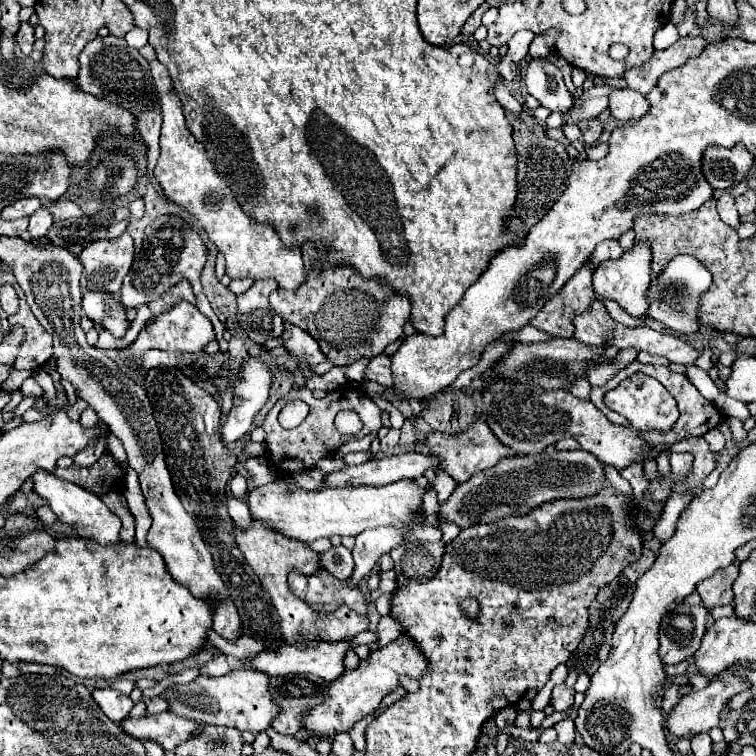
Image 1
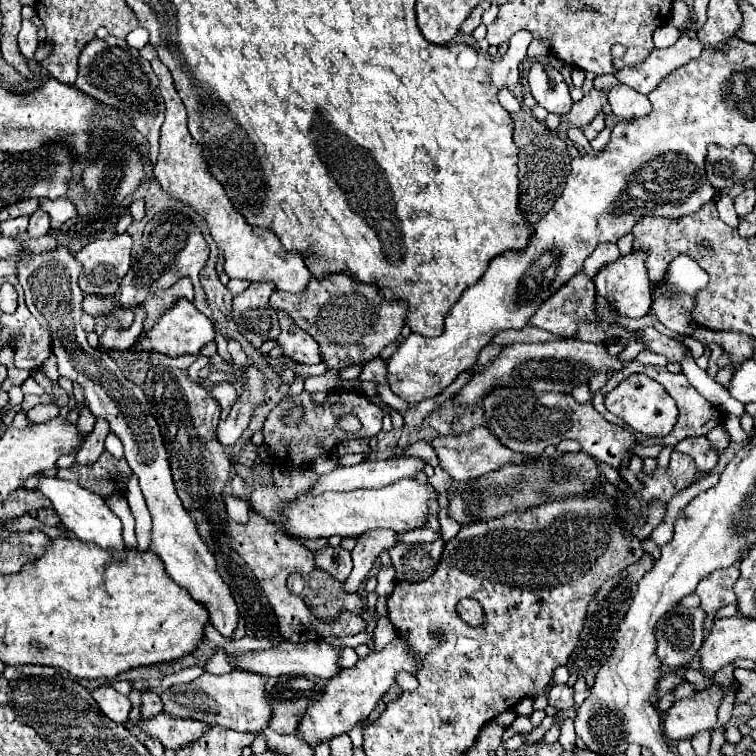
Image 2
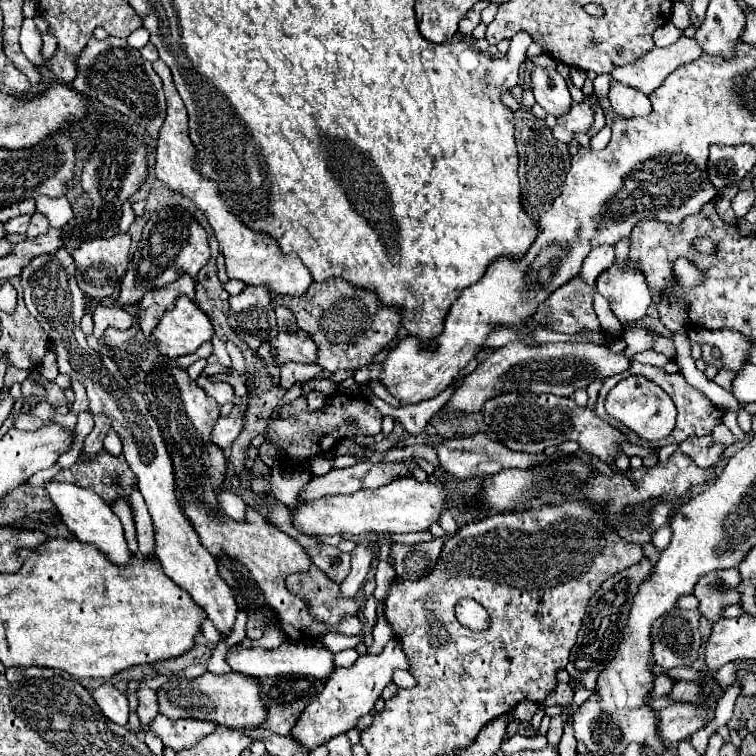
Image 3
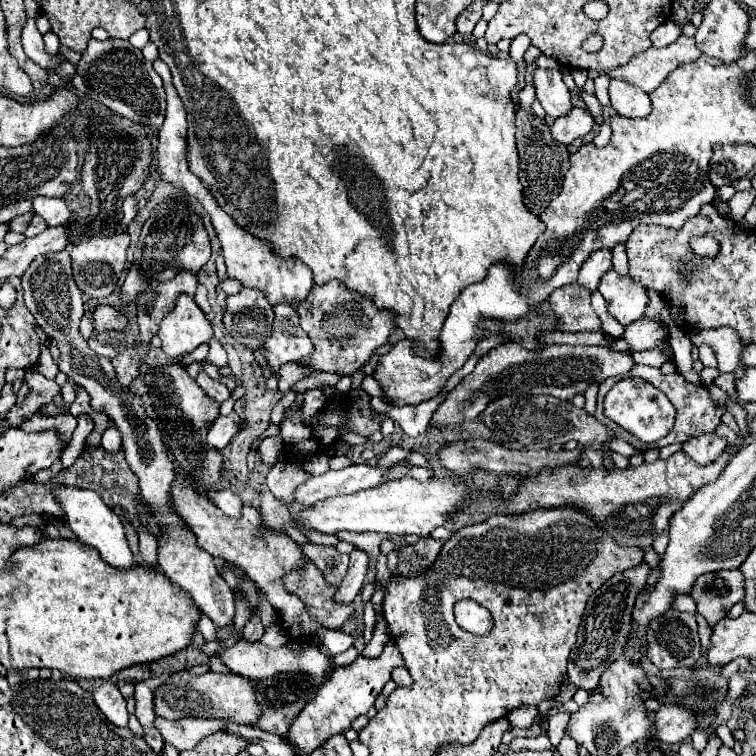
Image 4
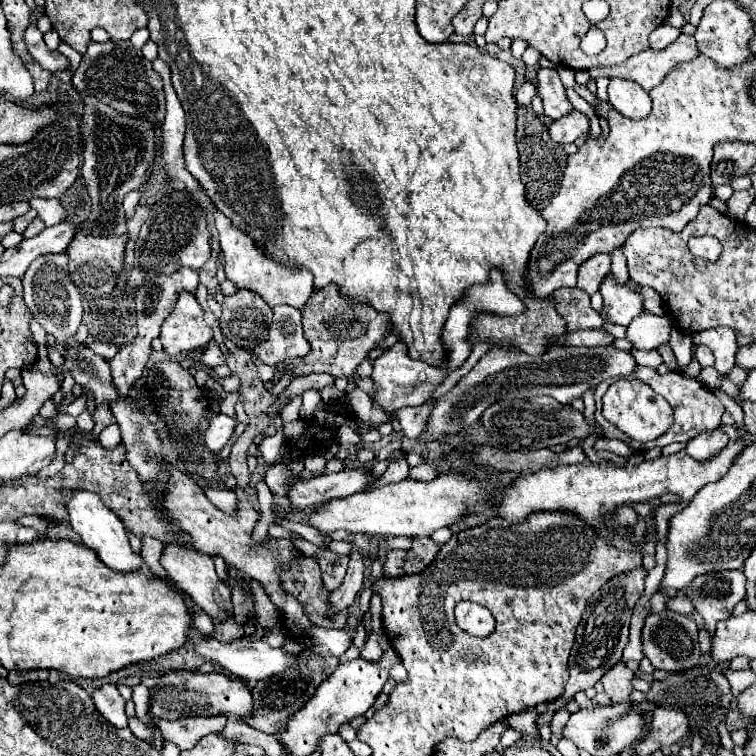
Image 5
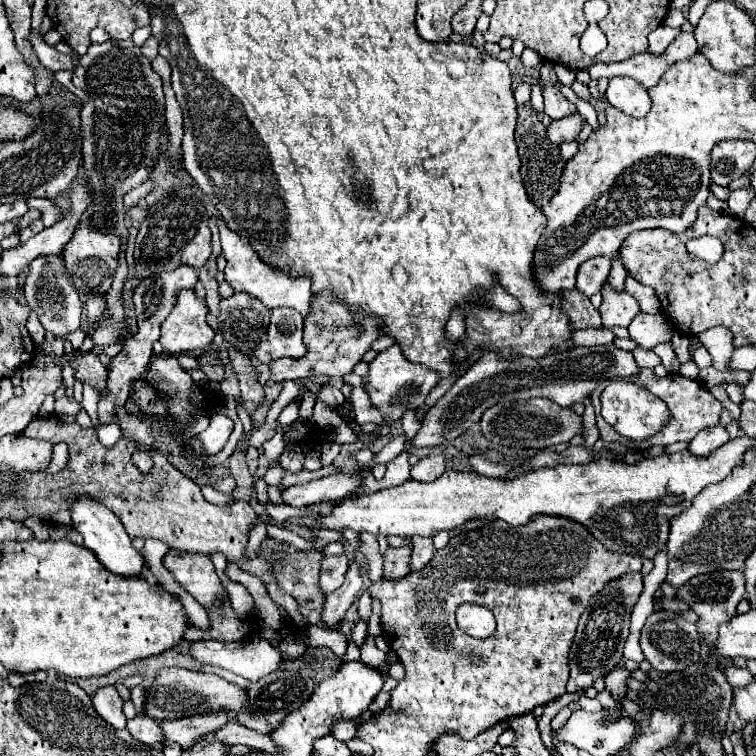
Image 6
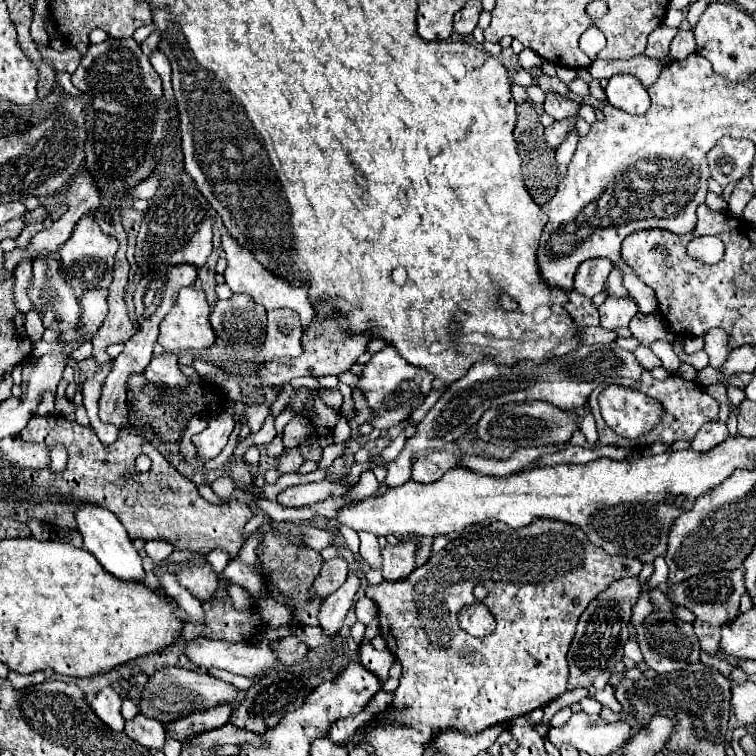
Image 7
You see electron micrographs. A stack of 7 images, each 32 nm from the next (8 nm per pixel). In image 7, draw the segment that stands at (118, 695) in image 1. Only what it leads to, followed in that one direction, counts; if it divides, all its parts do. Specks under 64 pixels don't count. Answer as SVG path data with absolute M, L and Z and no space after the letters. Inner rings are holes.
M108 686L108 688L98 692L98 696L90 704L90 708L110 730L122 732L124 730L124 718L120 714L120 704L122 704L122 698Z

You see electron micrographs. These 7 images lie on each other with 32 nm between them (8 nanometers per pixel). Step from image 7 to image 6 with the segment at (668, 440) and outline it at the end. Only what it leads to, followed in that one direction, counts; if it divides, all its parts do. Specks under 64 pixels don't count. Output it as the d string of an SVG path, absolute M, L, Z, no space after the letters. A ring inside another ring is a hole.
M642 368L640 374L644 374L644 380L648 380L648 386L656 386L656 390L660 390L660 400L664 400L666 406L668 406L668 410L670 410L670 420L668 420L668 424L666 424L660 432L656 432L654 436L650 436L650 438L646 438L646 440L640 440L640 442L632 442L632 440L624 438L624 436L618 436L618 434L610 428L610 424L600 416L600 394L602 394L602 390L604 390L604 386L608 386L608 382L610 382L610 380L604 380L604 382L600 382L600 384L594 388L594 392L590 394L592 404L594 404L594 410L596 410L596 424L598 424L598 430L600 430L600 438L602 438L604 442L620 442L620 444L626 446L628 450L646 450L646 448L650 448L650 446L654 446L654 444L668 446L668 444L674 444L674 442L678 442L678 440L690 442L690 440L700 432L700 428L706 428L706 426L712 426L712 424L718 424L718 422L720 422L722 404L720 404L700 382L688 380L688 378L680 376L680 374L668 374L668 376L664 376L664 378L656 378L650 368Z

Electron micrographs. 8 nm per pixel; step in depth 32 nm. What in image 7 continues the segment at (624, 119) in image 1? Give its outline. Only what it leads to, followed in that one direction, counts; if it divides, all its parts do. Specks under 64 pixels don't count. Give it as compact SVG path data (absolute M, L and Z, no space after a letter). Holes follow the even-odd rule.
M632 74L612 76L606 86L606 100L628 114L644 114L650 108L650 96L644 84Z

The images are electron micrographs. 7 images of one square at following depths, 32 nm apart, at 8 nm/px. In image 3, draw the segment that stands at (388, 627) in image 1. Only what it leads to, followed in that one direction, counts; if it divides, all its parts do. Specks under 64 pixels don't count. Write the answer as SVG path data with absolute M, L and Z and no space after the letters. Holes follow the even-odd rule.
M378 616L378 622L374 626L374 632L372 632L374 640L372 644L368 646L368 654L380 654L384 644L390 642L394 636L392 636L392 630L388 628L388 620L384 620L384 616Z

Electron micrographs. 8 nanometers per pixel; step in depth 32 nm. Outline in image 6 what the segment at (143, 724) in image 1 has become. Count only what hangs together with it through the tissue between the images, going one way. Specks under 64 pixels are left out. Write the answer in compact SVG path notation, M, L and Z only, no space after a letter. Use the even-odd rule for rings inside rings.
M226 710L208 712L208 714L194 714L190 718L162 722L162 730L168 740L178 742L182 748L190 748L190 746L194 746L194 742L198 738L222 728L226 724L226 720L228 720Z

